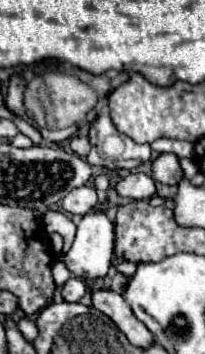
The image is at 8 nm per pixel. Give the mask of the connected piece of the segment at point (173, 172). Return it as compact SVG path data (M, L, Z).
M158 154L152 160L152 178L162 184L178 184L182 178L178 158L174 154Z

